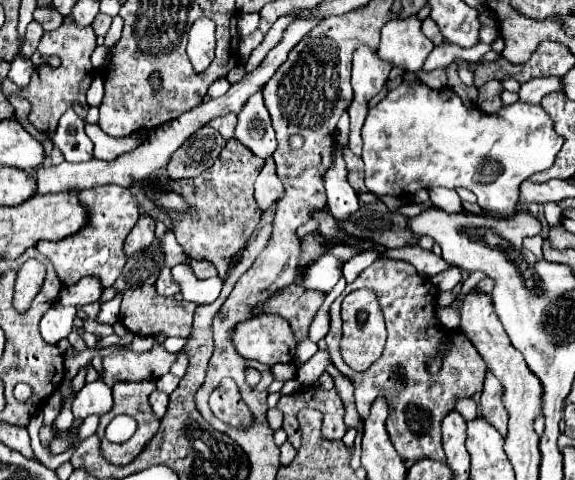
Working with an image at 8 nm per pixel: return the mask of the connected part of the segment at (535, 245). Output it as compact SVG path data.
M535 235L535 237L529 237L529 239L525 239L525 243L523 243L523 247L525 249L529 249L537 259L543 259L543 253L541 253L541 247L543 247L543 237L541 235Z

